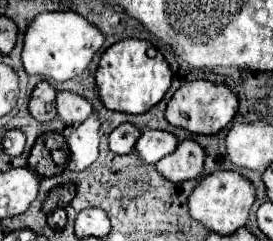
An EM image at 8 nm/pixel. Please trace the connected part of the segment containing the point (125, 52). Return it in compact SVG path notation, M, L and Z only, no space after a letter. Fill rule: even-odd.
M120 40L112 44L100 60L100 66L96 70L96 84L100 98L106 108L118 110L118 112L128 112L128 114L142 114L148 112L152 106L156 106L164 94L168 92L172 84L172 68L164 60L164 56L158 52L156 56L148 56L150 42L148 40Z

